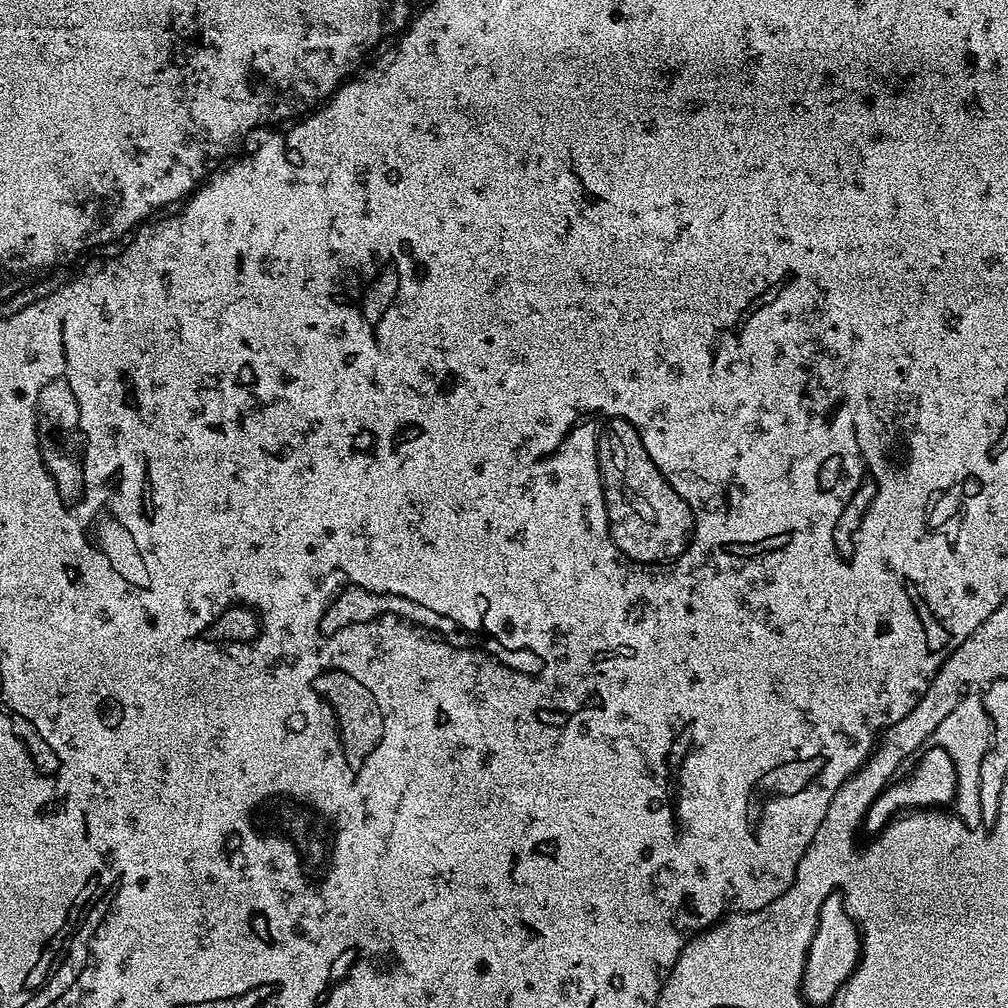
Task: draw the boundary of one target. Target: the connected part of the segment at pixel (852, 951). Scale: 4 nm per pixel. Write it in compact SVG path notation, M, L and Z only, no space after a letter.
M834 890L822 902L822 910L818 914L818 926L812 934L810 950L804 967L804 983L802 995L809 1005L828 1004L837 999L848 977L851 976L860 960L862 937L860 929L839 891Z

